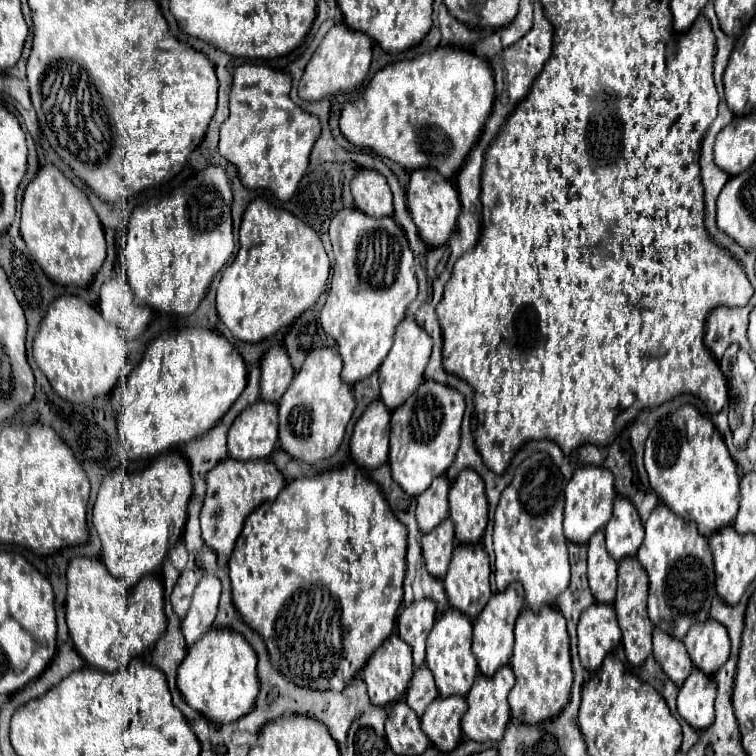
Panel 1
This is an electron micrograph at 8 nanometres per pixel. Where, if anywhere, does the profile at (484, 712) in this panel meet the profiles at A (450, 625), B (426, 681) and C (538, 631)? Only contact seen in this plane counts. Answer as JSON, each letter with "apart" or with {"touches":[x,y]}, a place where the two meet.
{"A":{"touches":[472,685]},"B":"apart","C":{"touches":[509,691]}}

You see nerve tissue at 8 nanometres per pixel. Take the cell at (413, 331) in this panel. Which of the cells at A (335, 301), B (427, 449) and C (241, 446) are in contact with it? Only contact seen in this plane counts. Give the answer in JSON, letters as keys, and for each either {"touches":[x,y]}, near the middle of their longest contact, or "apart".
{"A":{"touches":[391,343]},"B":{"touches":[409,396]},"C":"apart"}

